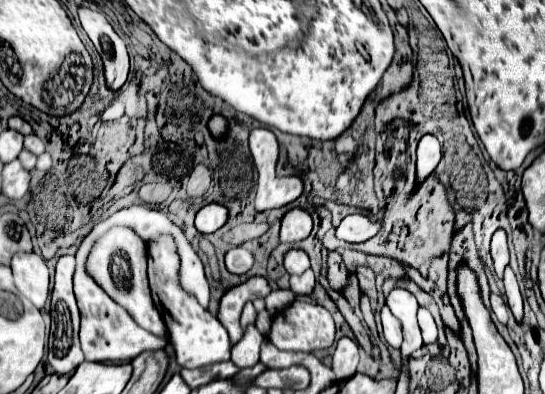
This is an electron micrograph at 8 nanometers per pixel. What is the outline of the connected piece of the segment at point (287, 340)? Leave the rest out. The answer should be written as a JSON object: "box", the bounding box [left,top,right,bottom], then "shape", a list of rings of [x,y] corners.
{"box":[267,300,335,352],"shape":[[[295,300],[291,306],[287,306],[273,318],[267,340],[273,342],[279,350],[293,350],[293,352],[313,352],[331,348],[331,344],[335,342],[335,322],[333,316],[323,306],[307,300]]]}

